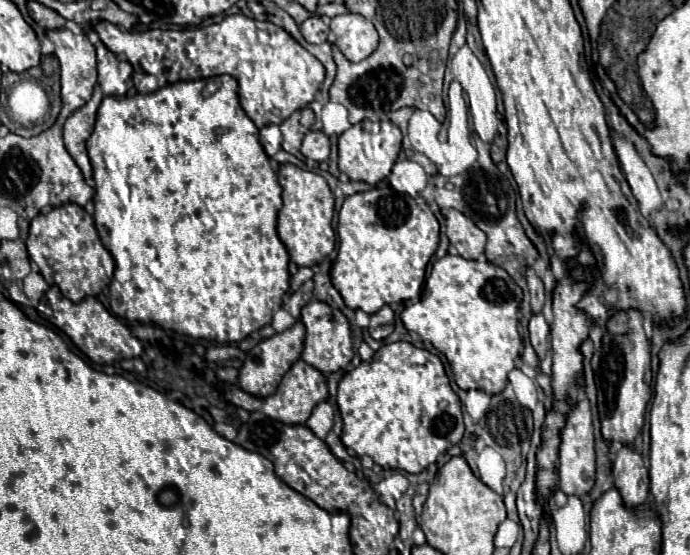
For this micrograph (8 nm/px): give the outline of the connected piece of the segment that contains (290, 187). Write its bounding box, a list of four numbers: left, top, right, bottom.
[277,165,335,267]

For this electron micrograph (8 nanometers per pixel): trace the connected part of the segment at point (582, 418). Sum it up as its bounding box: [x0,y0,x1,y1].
[559,399,595,495]

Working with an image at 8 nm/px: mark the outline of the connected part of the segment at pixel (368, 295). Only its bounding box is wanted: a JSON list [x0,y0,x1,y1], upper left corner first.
[331,185,439,313]

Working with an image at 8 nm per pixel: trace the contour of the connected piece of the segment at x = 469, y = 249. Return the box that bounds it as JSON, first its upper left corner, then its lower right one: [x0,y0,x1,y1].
[447,209,485,259]

